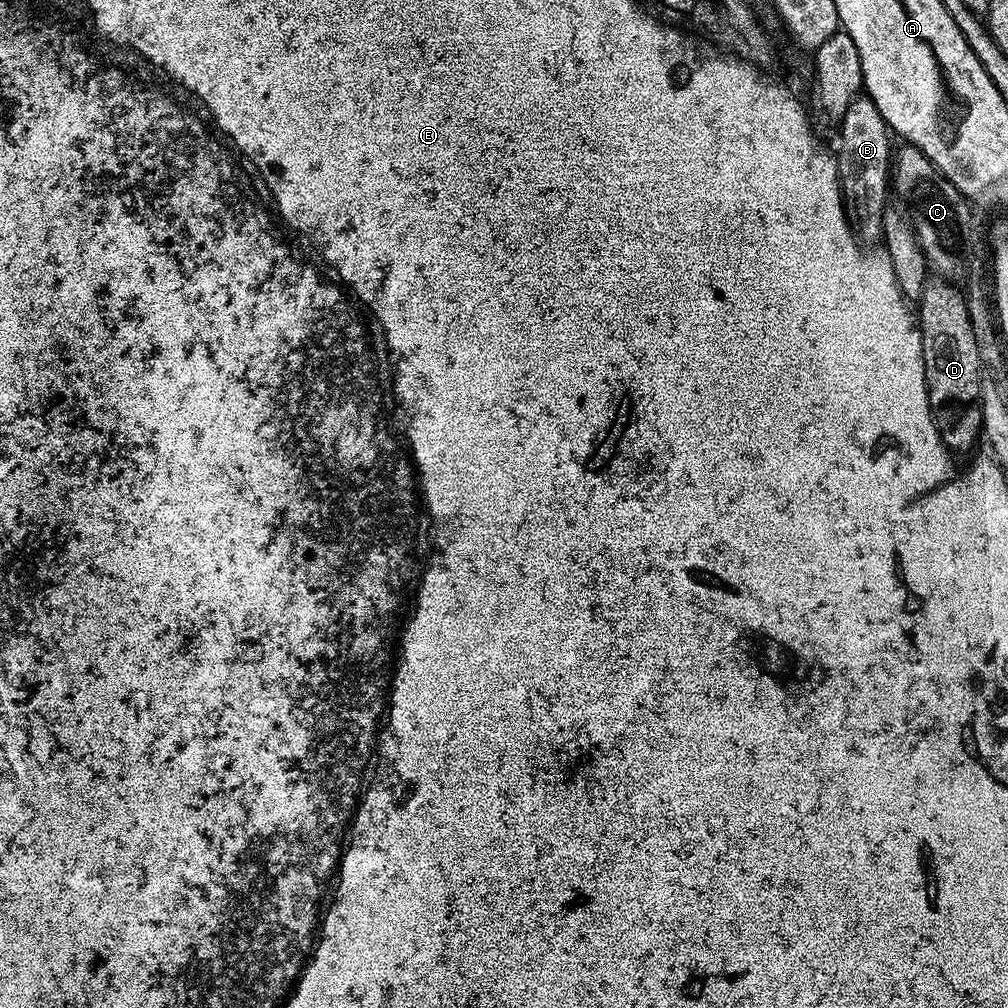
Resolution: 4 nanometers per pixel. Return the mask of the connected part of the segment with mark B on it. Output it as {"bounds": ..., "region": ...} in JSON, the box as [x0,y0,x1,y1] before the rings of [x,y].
{"bounds":[836,94,894,241],"region":[[[859,94],[853,98],[838,120],[838,125],[840,152],[838,151],[836,156],[836,165],[840,171],[840,190],[844,193],[844,207],[855,231],[865,241],[879,241],[884,231],[884,209],[890,204],[888,192],[890,196],[890,169],[894,159],[893,133],[882,118],[878,106],[874,106],[867,94]]]}

